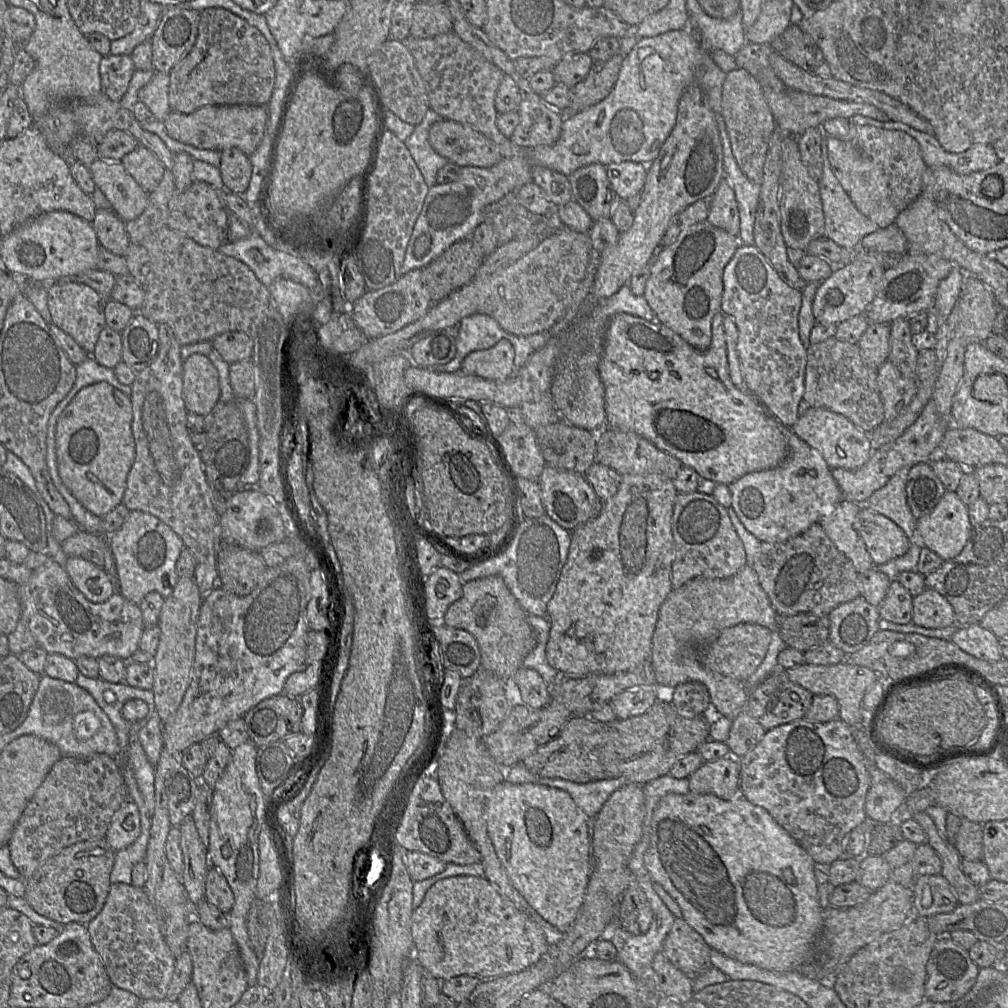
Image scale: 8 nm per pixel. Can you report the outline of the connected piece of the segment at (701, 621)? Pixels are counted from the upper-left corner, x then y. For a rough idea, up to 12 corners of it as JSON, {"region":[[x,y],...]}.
{"region":[[745,565],[695,578],[662,603],[650,661],[658,687],[704,684],[712,716],[746,710],[745,683],[698,662],[741,623],[779,616]]}

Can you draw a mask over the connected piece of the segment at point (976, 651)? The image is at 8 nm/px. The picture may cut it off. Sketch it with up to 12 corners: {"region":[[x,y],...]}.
{"region":[[979,623],[951,641],[980,660],[1002,659],[998,638]]}

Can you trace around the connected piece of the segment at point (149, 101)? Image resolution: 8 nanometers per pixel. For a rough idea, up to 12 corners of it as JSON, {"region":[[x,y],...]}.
{"region":[[155,72],[138,92],[160,121],[171,112],[169,73]]}

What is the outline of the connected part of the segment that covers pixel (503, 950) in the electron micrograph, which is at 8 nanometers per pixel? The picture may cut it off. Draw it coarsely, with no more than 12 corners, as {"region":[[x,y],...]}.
{"region":[[484,877],[435,882],[413,956],[445,981],[520,972],[550,935]]}

